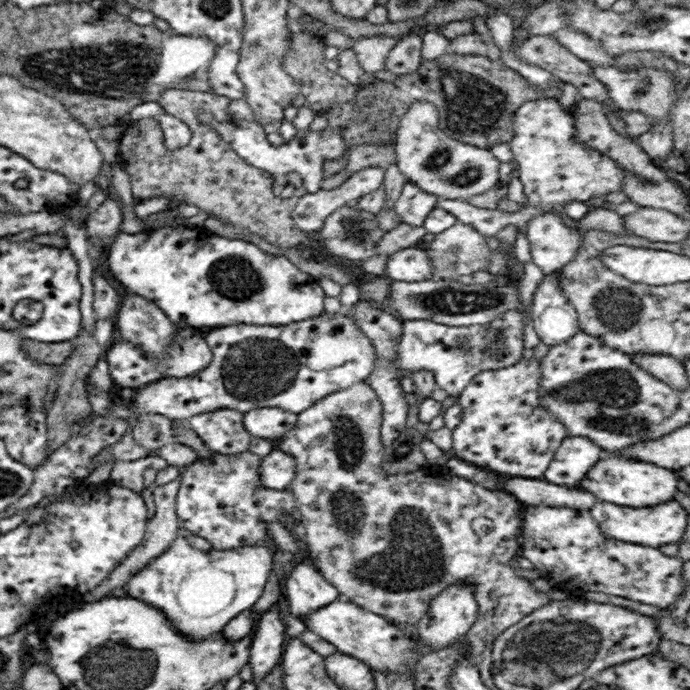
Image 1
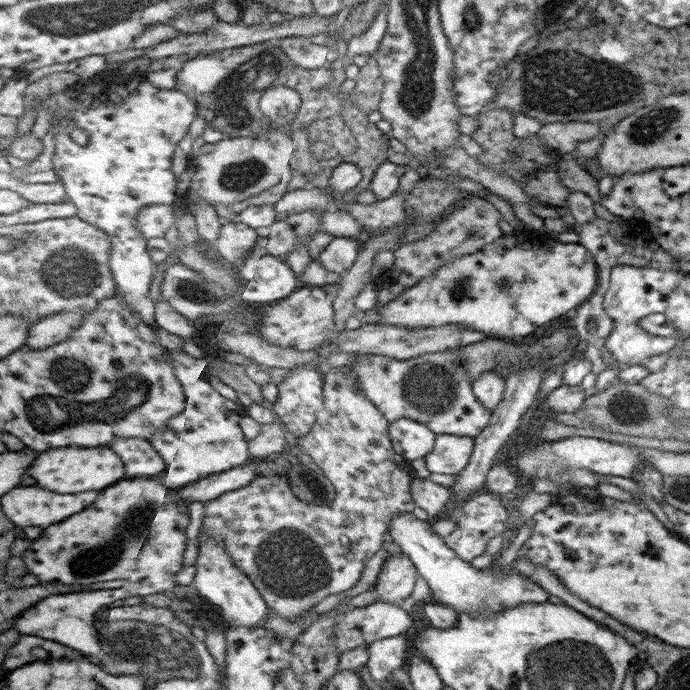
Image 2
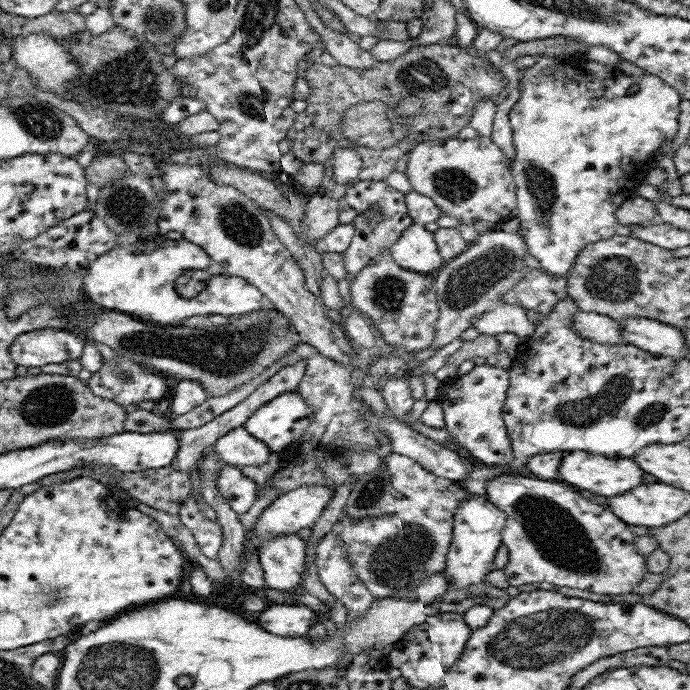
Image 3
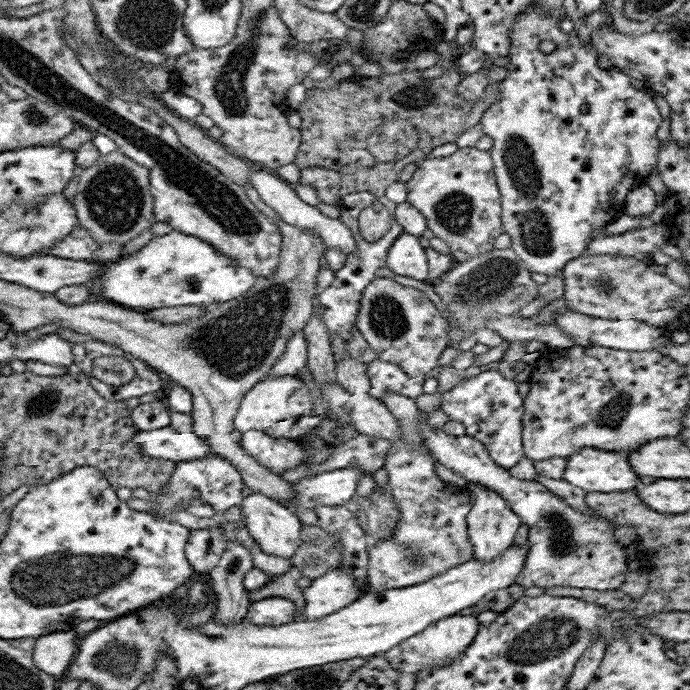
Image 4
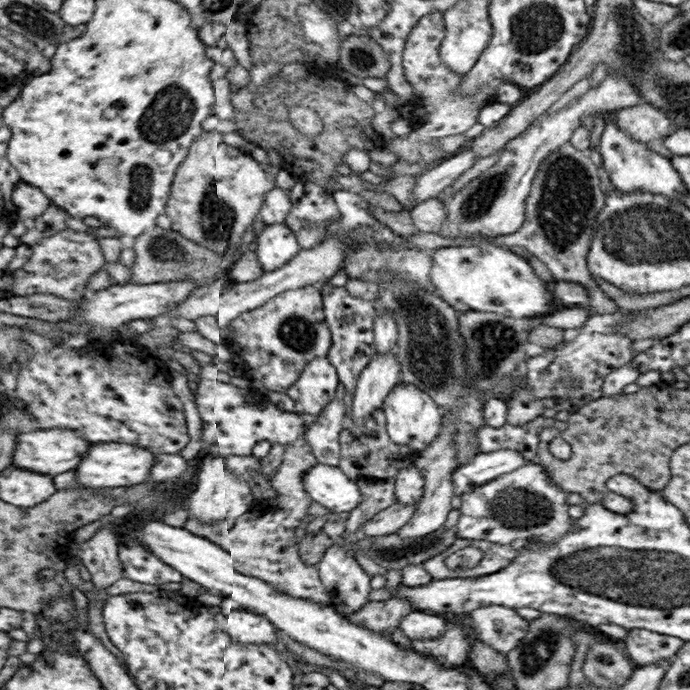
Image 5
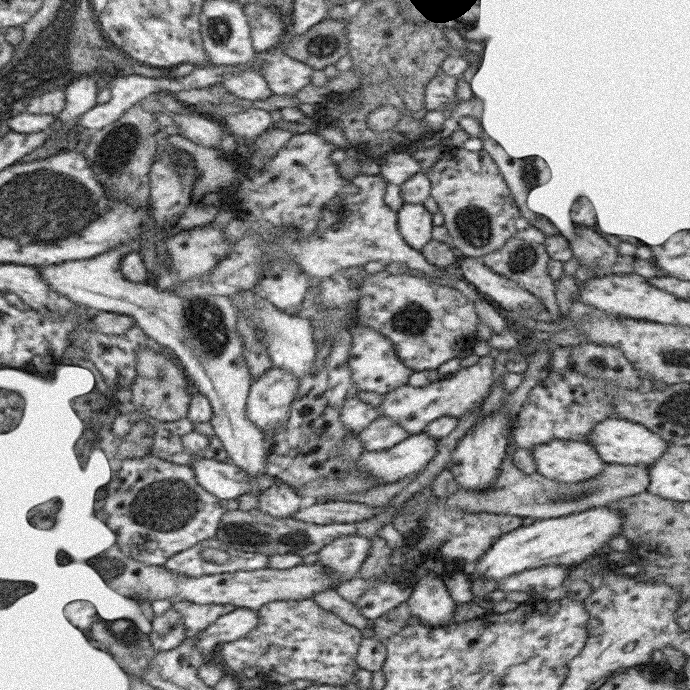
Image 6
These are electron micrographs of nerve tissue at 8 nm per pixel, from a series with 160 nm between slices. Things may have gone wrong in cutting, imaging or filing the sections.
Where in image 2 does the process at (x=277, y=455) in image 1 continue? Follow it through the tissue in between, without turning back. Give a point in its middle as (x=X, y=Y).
(x=427, y=495)

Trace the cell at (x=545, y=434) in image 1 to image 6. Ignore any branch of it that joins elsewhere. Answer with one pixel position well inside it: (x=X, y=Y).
(x=416, y=409)

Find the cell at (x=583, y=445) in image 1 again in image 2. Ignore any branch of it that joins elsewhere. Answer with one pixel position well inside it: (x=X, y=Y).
(x=140, y=460)

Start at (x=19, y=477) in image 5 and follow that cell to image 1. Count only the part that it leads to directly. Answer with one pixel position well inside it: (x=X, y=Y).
(x=653, y=527)

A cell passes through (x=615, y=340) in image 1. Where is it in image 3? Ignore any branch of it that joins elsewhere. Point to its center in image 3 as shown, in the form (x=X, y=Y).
(x=623, y=278)

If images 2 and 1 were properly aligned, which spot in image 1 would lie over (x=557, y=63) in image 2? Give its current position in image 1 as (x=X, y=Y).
(x=130, y=50)

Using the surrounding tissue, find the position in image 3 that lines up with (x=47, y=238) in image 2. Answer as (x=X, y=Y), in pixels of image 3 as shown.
(x=635, y=257)

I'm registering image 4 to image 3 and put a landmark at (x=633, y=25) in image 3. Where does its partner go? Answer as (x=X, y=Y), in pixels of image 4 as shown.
(x=613, y=30)

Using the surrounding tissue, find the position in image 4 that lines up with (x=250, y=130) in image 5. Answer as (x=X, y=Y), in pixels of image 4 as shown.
(x=433, y=141)

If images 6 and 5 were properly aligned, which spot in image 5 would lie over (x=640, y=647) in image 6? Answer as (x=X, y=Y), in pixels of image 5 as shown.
(x=55, y=642)

